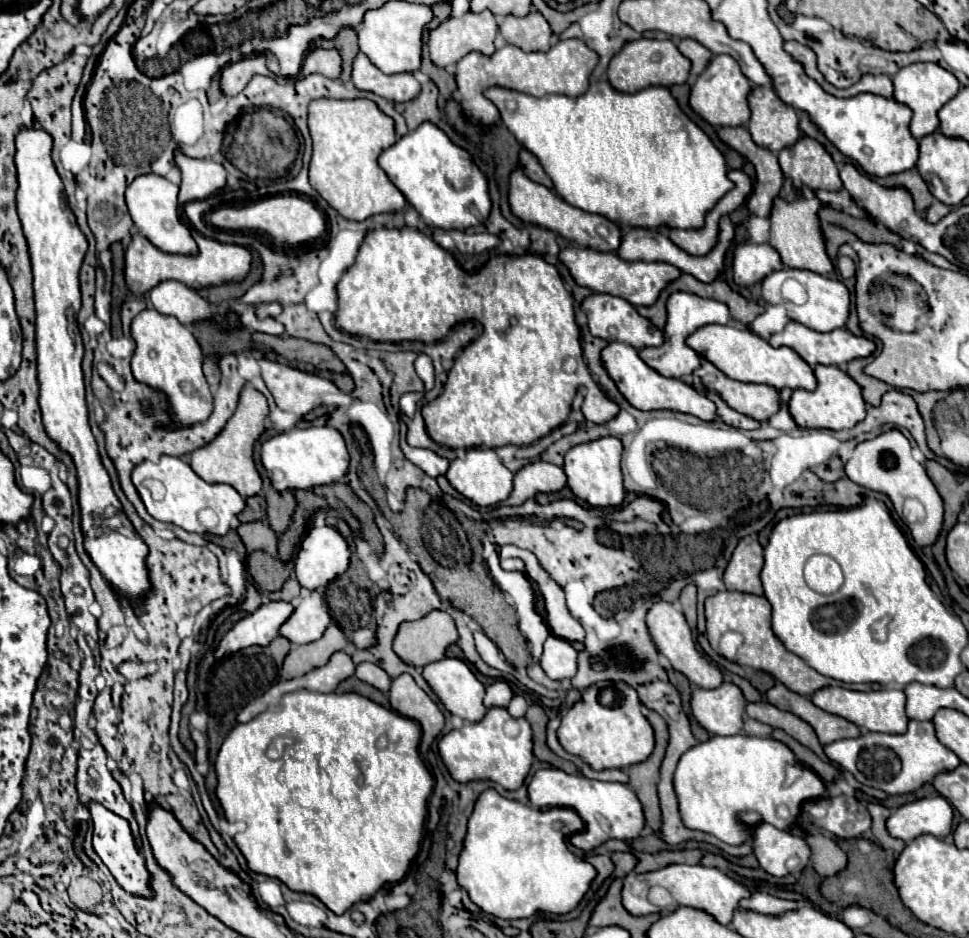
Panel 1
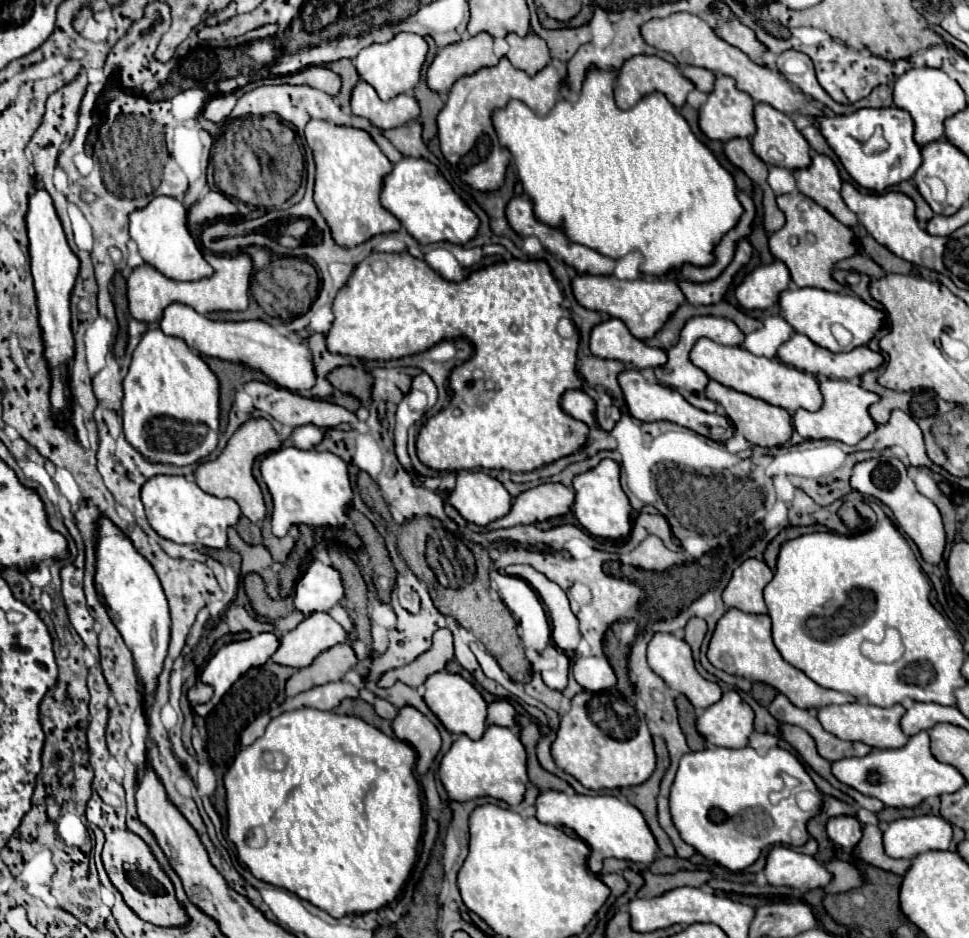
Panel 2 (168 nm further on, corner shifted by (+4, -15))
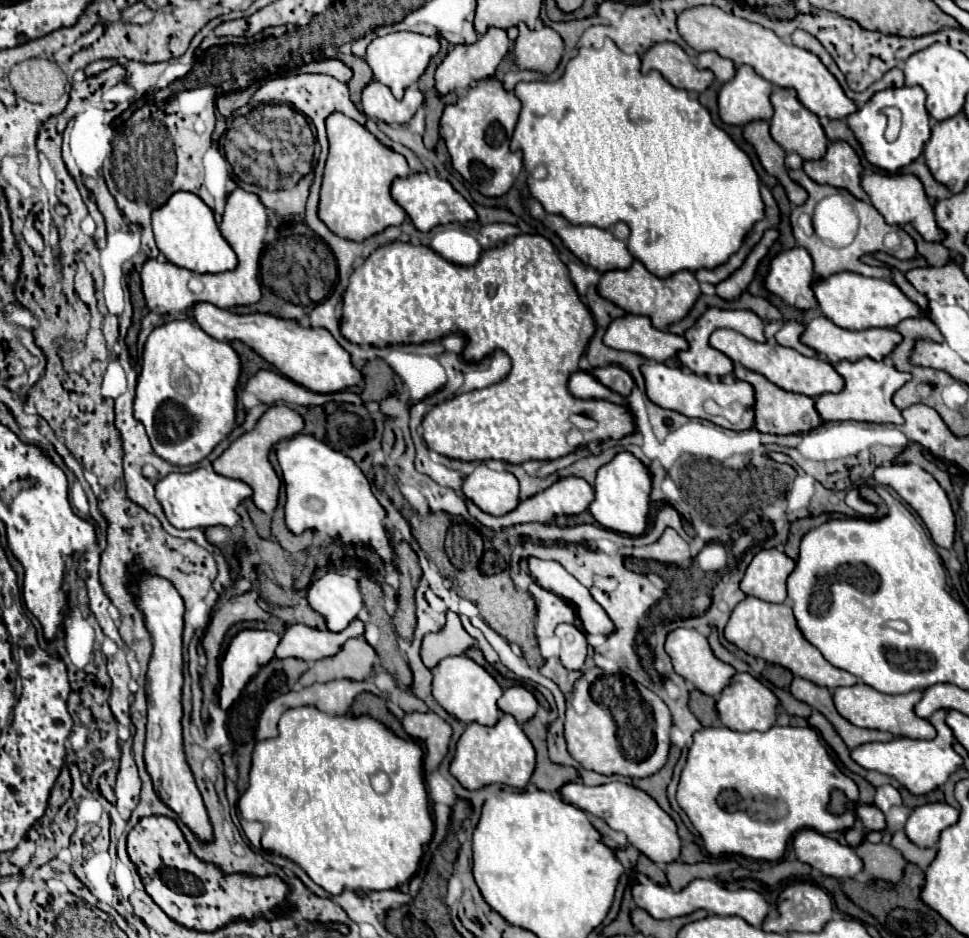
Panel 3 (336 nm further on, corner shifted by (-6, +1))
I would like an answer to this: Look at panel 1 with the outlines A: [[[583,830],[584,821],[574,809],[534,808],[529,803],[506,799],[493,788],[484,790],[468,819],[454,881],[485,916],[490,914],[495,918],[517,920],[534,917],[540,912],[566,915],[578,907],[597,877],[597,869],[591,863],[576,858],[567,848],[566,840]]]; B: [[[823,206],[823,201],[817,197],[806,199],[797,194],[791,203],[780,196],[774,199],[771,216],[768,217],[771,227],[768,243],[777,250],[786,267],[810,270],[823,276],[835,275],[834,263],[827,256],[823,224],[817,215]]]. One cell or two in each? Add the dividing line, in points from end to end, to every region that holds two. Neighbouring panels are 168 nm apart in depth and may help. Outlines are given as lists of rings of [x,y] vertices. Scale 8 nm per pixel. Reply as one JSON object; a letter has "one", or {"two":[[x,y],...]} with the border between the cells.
{"A":"one","B":"one"}

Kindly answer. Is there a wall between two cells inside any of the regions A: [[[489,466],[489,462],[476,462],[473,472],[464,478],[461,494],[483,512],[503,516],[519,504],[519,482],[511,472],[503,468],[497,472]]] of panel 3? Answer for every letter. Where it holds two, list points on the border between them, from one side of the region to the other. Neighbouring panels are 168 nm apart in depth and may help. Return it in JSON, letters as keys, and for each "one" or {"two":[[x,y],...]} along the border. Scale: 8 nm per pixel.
{"A":"one"}

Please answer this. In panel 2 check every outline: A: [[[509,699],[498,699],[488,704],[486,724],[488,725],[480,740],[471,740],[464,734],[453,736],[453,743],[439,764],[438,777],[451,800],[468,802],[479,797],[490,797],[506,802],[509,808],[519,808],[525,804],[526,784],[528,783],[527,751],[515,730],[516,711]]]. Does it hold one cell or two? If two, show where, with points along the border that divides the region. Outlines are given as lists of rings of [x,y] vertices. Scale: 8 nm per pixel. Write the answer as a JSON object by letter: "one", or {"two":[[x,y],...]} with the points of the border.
{"A":{"two":[[488,725],[503,725],[514,729]]}}

